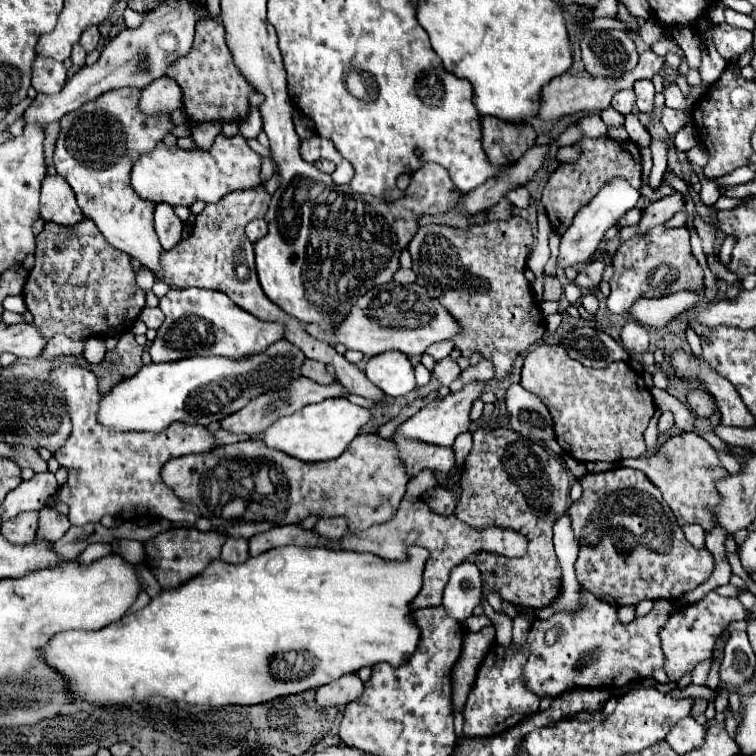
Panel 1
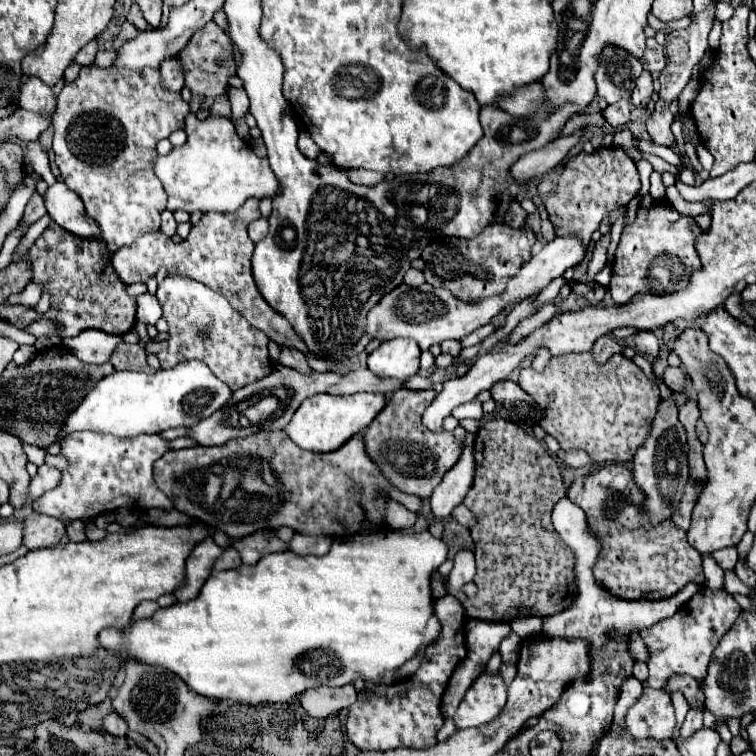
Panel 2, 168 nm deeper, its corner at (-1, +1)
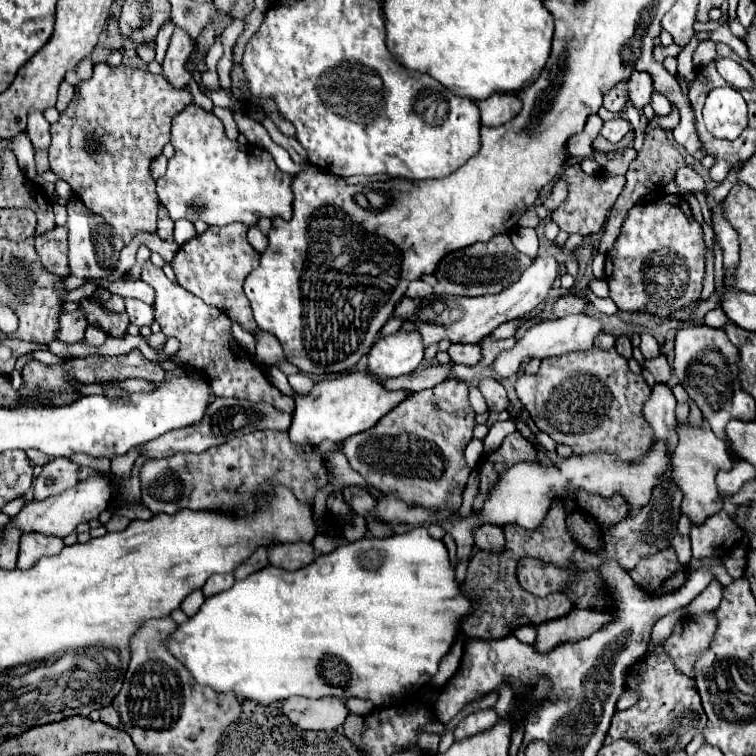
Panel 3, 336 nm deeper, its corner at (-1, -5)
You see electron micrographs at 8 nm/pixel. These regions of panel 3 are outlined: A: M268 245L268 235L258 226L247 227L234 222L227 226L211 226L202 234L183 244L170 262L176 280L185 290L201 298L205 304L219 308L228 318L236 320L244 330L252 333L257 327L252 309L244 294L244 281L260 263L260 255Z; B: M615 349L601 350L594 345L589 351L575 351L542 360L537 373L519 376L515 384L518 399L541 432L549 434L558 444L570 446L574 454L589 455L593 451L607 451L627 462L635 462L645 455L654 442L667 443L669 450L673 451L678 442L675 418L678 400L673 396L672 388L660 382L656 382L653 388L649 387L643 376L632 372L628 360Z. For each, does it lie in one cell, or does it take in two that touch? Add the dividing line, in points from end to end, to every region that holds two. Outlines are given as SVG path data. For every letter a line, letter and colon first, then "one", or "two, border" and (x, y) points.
A: two, border (249, 227), (246, 232), (246, 240), (259, 255)
B: two, border (651, 388), (642, 407), (642, 414), (643, 419), (653, 432), (653, 439), (655, 441)

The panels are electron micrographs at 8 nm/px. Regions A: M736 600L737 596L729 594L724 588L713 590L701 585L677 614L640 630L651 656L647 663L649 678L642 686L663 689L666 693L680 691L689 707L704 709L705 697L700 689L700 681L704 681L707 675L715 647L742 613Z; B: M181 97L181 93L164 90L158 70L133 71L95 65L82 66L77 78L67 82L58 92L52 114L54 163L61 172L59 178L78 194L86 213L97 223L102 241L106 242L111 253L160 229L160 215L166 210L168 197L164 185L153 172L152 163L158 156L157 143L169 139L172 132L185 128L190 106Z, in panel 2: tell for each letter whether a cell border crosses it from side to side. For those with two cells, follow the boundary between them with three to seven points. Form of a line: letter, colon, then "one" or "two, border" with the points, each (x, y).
A: two, border (699, 681), (685, 674), (674, 674), (661, 688)
B: one

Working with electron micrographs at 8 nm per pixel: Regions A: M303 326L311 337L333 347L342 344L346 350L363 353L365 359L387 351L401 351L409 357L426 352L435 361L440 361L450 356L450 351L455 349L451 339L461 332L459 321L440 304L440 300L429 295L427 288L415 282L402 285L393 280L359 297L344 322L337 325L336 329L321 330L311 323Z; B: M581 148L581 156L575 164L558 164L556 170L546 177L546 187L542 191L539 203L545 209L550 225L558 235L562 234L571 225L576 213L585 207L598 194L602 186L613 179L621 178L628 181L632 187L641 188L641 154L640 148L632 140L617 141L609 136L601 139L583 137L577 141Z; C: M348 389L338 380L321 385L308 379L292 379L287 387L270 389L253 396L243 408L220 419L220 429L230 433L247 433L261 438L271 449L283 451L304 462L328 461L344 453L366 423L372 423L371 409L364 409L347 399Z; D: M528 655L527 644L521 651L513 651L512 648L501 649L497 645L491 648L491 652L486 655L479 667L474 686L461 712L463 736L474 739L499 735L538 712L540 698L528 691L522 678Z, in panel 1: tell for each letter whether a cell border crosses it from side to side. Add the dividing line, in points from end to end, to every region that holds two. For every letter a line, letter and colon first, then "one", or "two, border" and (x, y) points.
A: two, border (450, 340), (445, 339), (434, 342), (424, 351)
B: one
C: two, border (346, 398), (329, 397), (318, 402), (306, 404), (292, 414), (278, 418), (260, 437)
D: one

